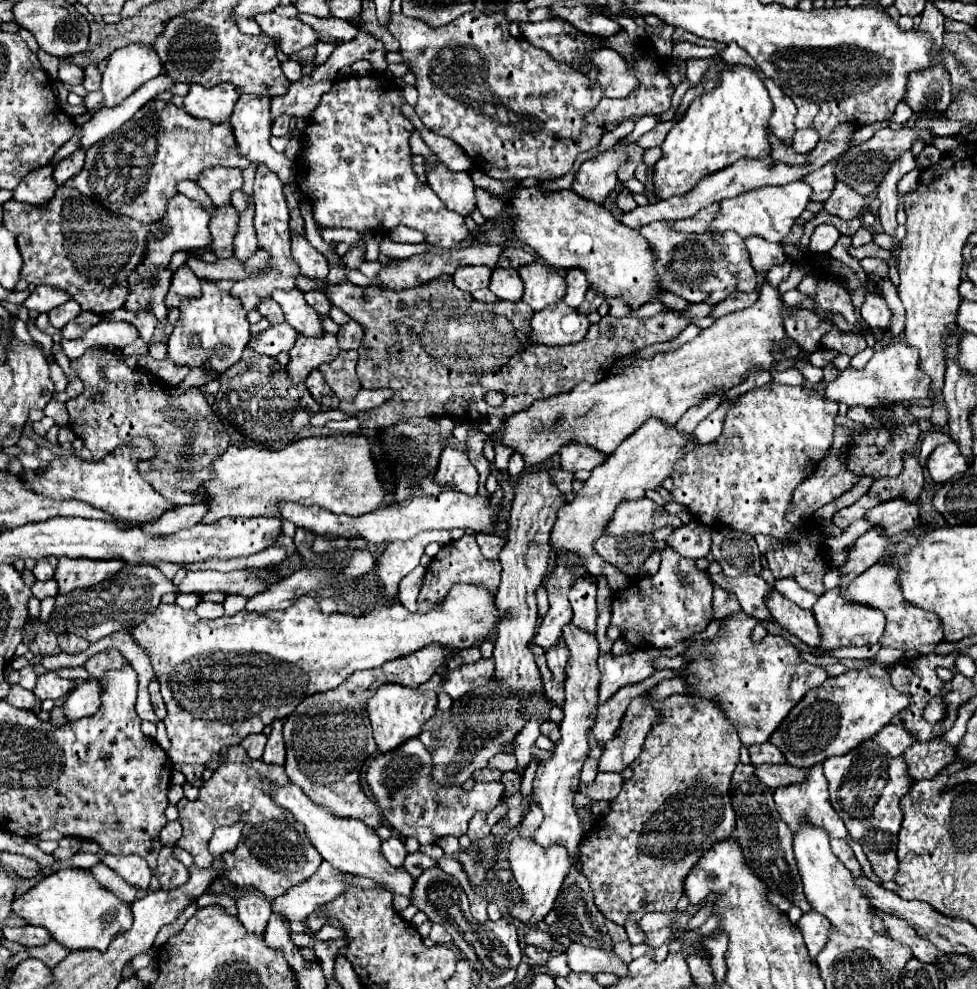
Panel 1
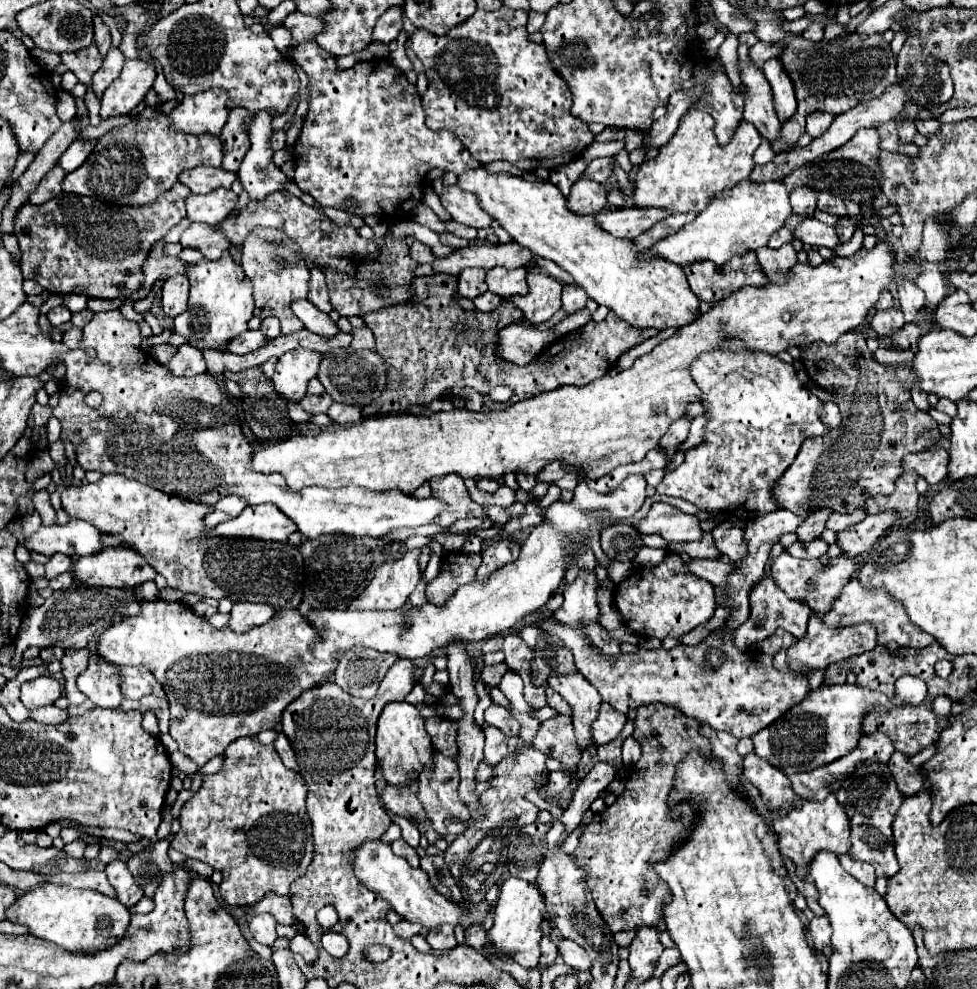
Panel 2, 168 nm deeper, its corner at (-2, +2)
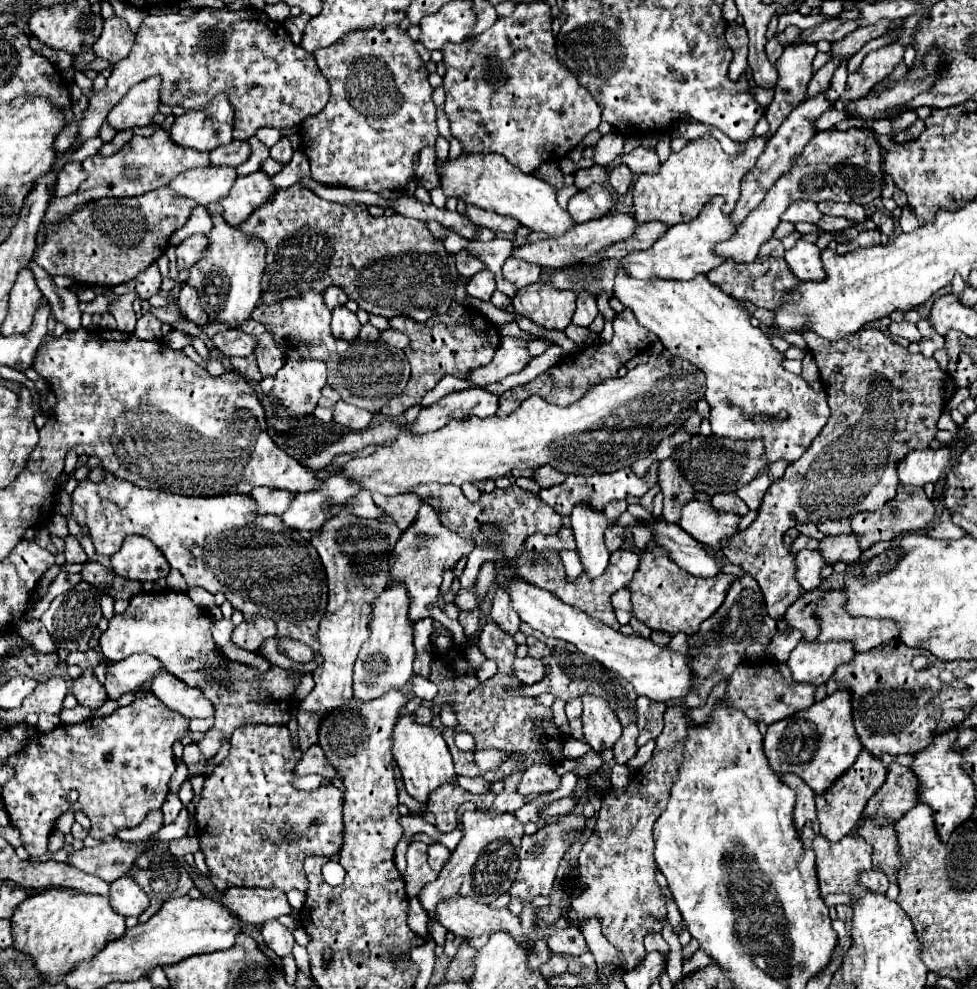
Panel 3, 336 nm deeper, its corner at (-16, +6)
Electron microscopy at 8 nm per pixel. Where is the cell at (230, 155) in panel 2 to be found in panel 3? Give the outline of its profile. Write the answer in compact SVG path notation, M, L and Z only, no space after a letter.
M234 139L228 145L222 145L220 149L214 149L210 153L210 165L226 165L226 167L238 167L250 157L250 145L248 141Z

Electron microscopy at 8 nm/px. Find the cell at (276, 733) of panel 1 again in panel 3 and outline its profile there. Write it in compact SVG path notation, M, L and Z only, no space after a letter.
M312 745L302 753L302 759L296 765L298 775L308 775L308 773L318 773L326 779L340 779L336 777L336 771L332 771L332 765L328 765L322 749L318 745Z

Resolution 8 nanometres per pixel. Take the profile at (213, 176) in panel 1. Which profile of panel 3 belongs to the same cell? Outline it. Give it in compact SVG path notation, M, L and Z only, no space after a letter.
M208 165L180 173L170 187L182 197L194 199L198 205L210 205L228 195L236 177L238 173L232 167Z

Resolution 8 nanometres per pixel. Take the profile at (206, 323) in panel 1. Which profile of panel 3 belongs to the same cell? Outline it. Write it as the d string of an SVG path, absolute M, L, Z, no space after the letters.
M208 205L214 227L208 233L210 245L204 251L204 257L190 267L188 283L198 287L198 295L202 299L202 309L208 313L210 323L220 321L232 329L238 329L240 323L252 317L260 295L262 295L262 275L266 267L266 247L260 239L246 235L234 227L230 227L220 217L220 205Z

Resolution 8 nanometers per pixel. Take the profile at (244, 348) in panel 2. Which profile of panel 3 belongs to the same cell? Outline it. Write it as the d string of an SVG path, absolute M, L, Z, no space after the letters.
M226 329L226 331L218 333L212 341L228 357L248 357L258 347L256 335L244 333L240 329Z

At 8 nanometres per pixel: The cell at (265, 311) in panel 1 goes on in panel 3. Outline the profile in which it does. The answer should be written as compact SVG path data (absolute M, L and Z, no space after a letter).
M262 333L258 336L258 347L254 351L256 355L256 361L258 361L258 367L260 373L266 377L266 375L276 375L278 369L284 365L284 355L280 351L278 345L274 345L274 337L270 337L270 333Z

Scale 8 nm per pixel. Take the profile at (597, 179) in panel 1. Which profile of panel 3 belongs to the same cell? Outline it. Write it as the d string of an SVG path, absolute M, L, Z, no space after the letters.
M594 183L588 189L578 191L570 201L568 201L568 209L574 221L584 223L596 217L604 217L604 213L608 213L614 207L614 195L608 187Z

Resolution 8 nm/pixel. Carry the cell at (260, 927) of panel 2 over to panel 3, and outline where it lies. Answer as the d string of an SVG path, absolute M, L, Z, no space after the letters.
M276 919L272 921L266 921L262 925L262 937L264 937L264 943L278 955L278 957L286 957L292 953L292 947L294 947L294 937L292 933Z

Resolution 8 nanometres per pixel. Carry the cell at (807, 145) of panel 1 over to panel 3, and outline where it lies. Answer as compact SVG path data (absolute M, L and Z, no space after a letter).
M920 11L916 15L910 15L902 27L904 27L904 33L898 37L896 43L888 45L888 47L882 47L878 51L872 51L864 57L862 65L860 65L860 71L858 73L852 73L848 75L848 85L844 89L844 93L836 99L834 103L834 109L838 111L844 111L846 109L846 103L850 101L856 101L856 99L862 99L864 93L870 93L870 89L882 81L886 75L892 73L892 69L902 61L902 55L904 55L904 45L910 43L912 39L912 29L916 27L916 23L920 21L920 17L924 15L926 11Z

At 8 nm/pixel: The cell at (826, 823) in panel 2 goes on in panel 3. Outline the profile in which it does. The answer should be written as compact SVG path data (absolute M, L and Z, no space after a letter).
M810 824L804 826L800 834L804 843L811 843L812 849L816 851L816 875L818 875L818 885L822 895L826 893L844 893L850 889L850 885L856 885L860 869L870 869L870 855L872 855L872 847L862 839L862 837L852 837L846 835L840 841L828 841L824 835L816 835L811 829Z

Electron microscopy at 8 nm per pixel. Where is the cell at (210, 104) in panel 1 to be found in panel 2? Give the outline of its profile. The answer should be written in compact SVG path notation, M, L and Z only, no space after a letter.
M208 89L196 95L186 95L168 115L174 129L180 133L220 135L228 117L228 93L224 89Z

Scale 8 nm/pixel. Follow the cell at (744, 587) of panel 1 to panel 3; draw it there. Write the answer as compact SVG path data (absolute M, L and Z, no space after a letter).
M656 519L654 521L654 541L666 547L670 557L694 577L716 577L720 567L710 549L700 545L678 525Z

